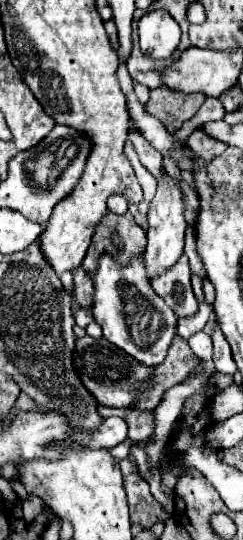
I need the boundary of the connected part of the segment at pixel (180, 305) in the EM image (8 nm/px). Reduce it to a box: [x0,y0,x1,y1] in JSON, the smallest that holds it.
[152,254,198,316]

